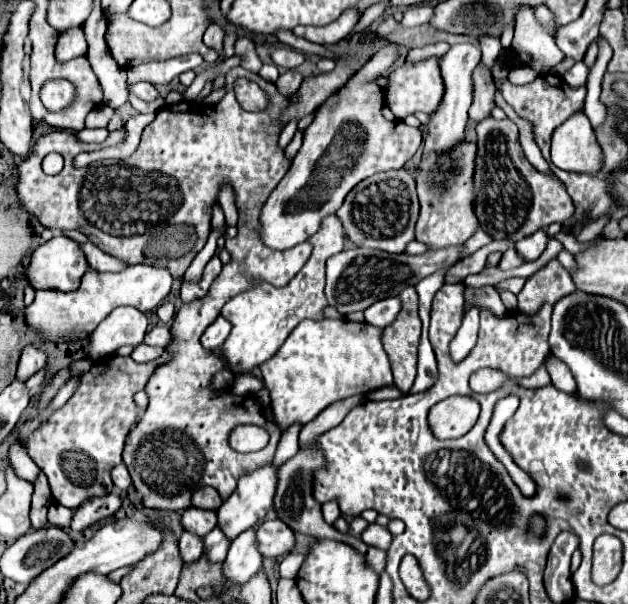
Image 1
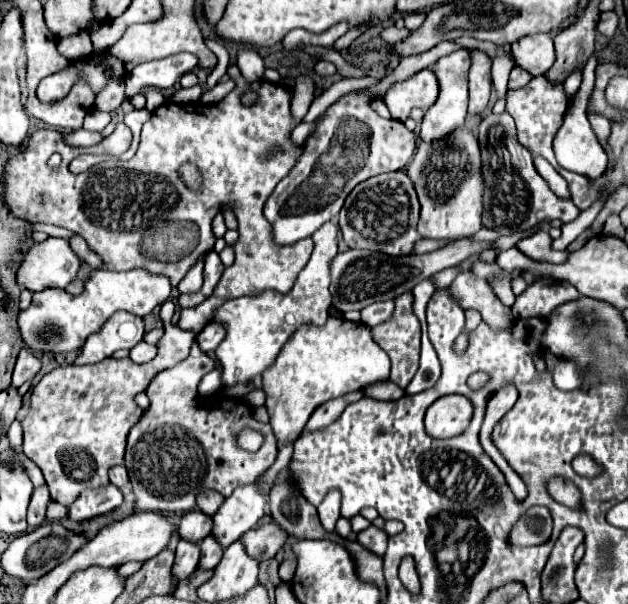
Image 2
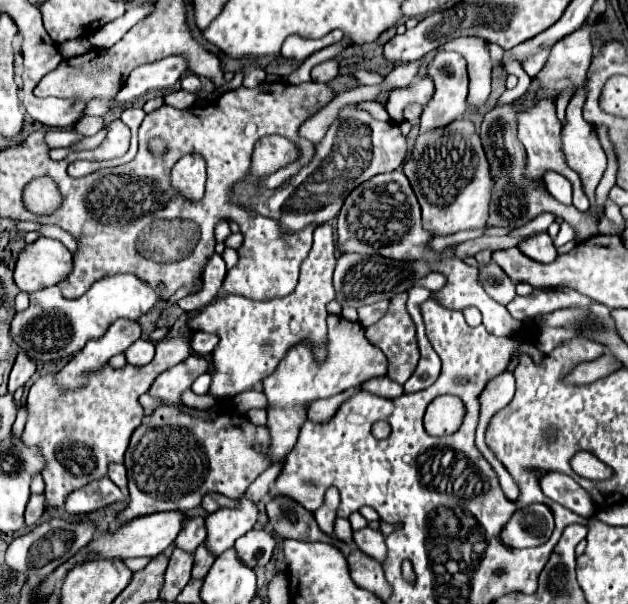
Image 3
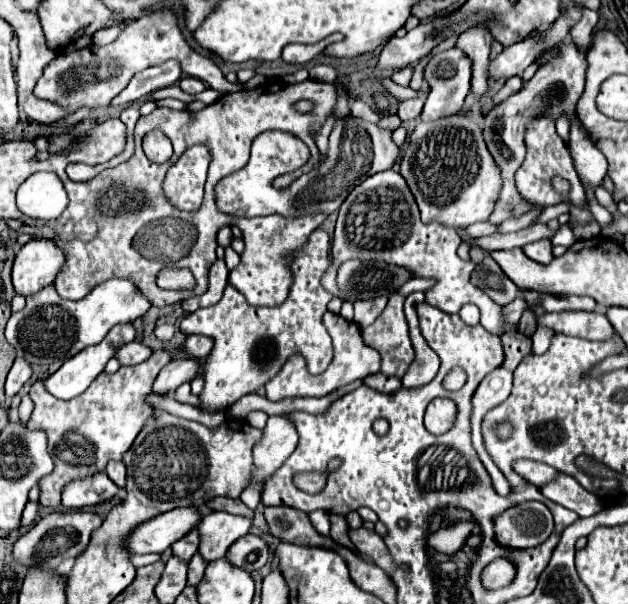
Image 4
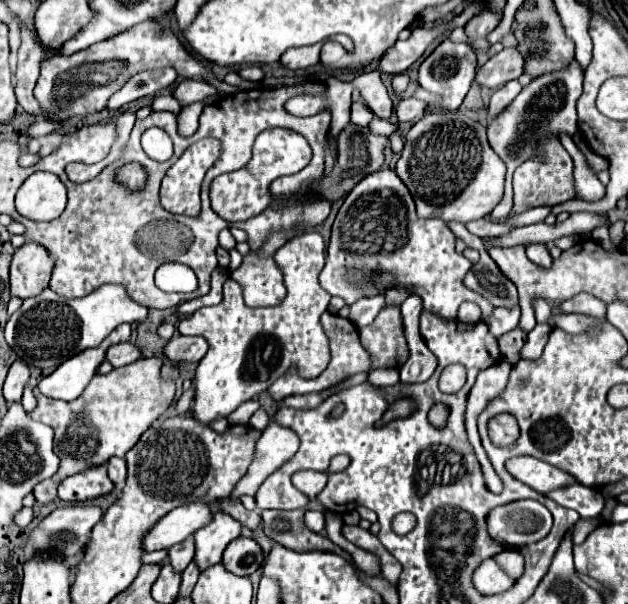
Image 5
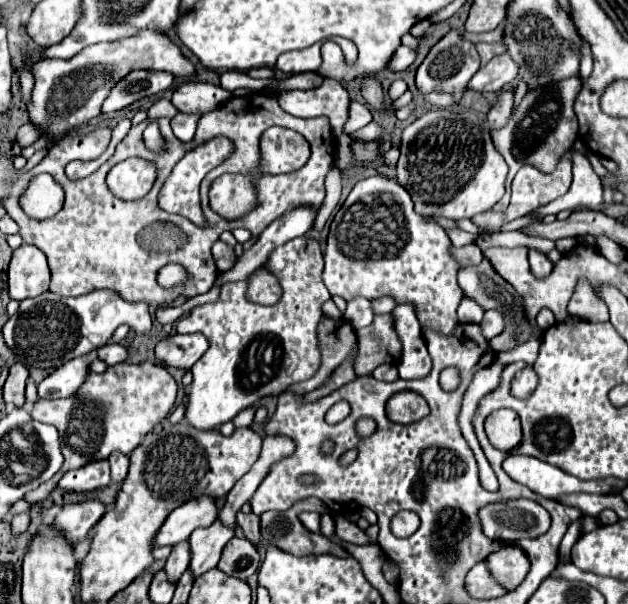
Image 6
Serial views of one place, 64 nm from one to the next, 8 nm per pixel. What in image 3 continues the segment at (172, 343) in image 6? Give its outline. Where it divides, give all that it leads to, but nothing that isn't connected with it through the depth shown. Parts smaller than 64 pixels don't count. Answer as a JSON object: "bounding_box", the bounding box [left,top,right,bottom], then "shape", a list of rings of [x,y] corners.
{"bounding_box":[190,332,218,356],"shape":[[[194,332],[192,342],[190,342],[192,350],[198,356],[208,356],[214,350],[216,344],[218,344],[218,336],[216,334],[206,334],[206,332]]]}

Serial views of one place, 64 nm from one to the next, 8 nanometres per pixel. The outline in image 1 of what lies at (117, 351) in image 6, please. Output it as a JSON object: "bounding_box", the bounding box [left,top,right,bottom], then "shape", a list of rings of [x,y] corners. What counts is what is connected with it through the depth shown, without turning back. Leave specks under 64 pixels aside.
{"bounding_box":[132,344,162,362],"shape":[[[140,344],[132,350],[132,360],[134,362],[150,362],[150,360],[156,360],[158,356],[162,354],[162,348],[154,348],[154,346],[148,346],[148,344]]]}

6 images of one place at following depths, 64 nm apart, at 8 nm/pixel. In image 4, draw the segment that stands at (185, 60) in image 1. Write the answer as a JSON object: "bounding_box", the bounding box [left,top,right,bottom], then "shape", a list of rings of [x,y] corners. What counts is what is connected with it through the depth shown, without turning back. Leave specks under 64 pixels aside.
{"bounding_box":[112,60,182,108],"shape":[[[168,60],[156,68],[146,68],[144,72],[138,72],[130,80],[130,84],[112,100],[112,106],[114,108],[126,106],[134,100],[140,100],[142,96],[152,94],[154,90],[172,86],[180,80],[180,76],[182,76],[182,72],[180,72],[180,66],[176,64],[176,60]]]}

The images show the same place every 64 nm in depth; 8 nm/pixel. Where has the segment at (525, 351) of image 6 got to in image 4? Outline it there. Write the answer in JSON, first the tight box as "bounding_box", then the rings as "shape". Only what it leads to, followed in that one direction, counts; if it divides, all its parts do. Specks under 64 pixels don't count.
{"bounding_box":[532,326,554,354],"shape":[[[538,326],[532,334],[532,354],[544,354],[550,346],[550,338],[554,336],[554,330],[546,326]]]}

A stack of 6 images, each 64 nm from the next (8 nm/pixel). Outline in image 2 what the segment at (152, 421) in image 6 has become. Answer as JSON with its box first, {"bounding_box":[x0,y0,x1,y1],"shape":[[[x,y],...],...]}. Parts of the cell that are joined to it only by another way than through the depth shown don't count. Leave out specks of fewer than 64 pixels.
{"bounding_box":[22,324,194,506],"shape":[[[166,324],[164,328],[166,332],[156,344],[158,354],[148,364],[106,358],[94,366],[56,368],[34,384],[28,414],[22,420],[24,454],[42,470],[54,502],[70,506],[84,488],[108,484],[108,470],[124,462],[128,432],[142,416],[134,396],[144,392],[160,370],[182,362],[194,340],[192,332],[178,326]]]}

